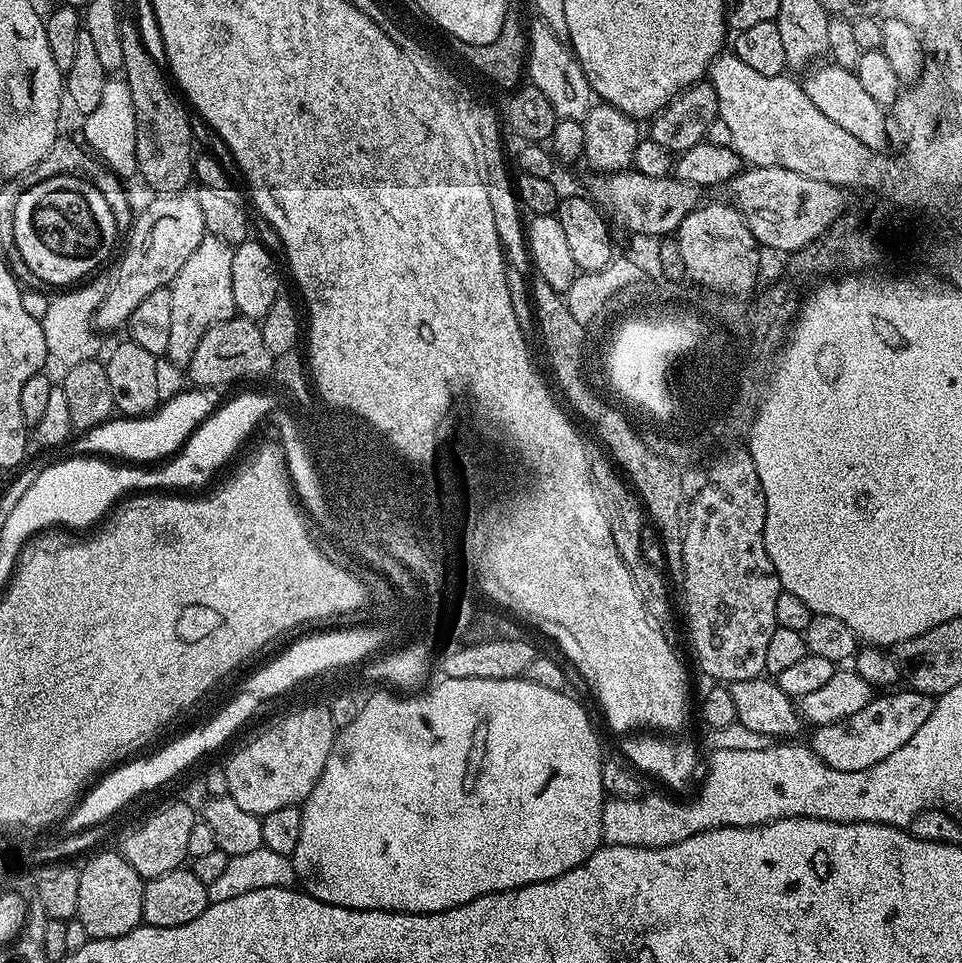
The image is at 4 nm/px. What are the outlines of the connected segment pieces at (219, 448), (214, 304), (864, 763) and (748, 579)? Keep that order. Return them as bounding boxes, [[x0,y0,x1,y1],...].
[[180,392,277,479],[166,235,237,366],[810,690,933,770],[682,453,781,682]]

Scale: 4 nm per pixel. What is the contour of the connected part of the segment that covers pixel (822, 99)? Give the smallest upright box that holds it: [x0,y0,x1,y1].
[802,62,890,149]

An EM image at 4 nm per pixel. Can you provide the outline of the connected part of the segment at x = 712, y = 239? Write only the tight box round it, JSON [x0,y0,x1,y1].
[674,203,762,294]

